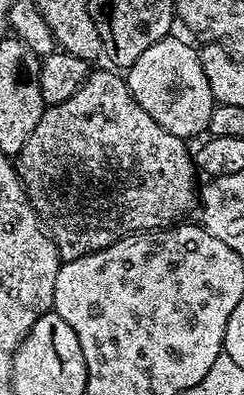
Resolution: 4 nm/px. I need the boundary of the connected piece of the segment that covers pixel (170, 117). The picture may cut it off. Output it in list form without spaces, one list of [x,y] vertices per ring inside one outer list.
[[[176,36],[157,40],[153,48],[145,48],[141,56],[126,71],[127,87],[133,92],[137,104],[173,136],[192,140],[199,133],[204,133],[216,108],[215,97],[205,80],[205,68],[201,68],[199,50],[189,43],[182,42]]]

